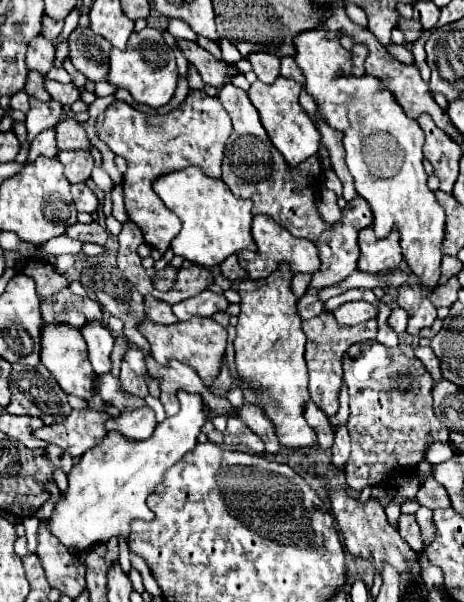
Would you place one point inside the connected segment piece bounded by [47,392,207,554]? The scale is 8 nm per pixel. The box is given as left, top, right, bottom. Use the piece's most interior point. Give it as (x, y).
(108, 485)

